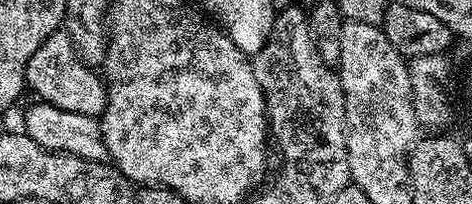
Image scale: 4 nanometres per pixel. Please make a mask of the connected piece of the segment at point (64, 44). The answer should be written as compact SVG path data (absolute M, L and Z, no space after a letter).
M66 31L49 34L41 46L37 46L33 56L27 62L26 87L36 92L44 104L52 104L61 110L73 110L73 114L102 117L107 105L107 85L104 77L92 65L85 63L75 53Z

